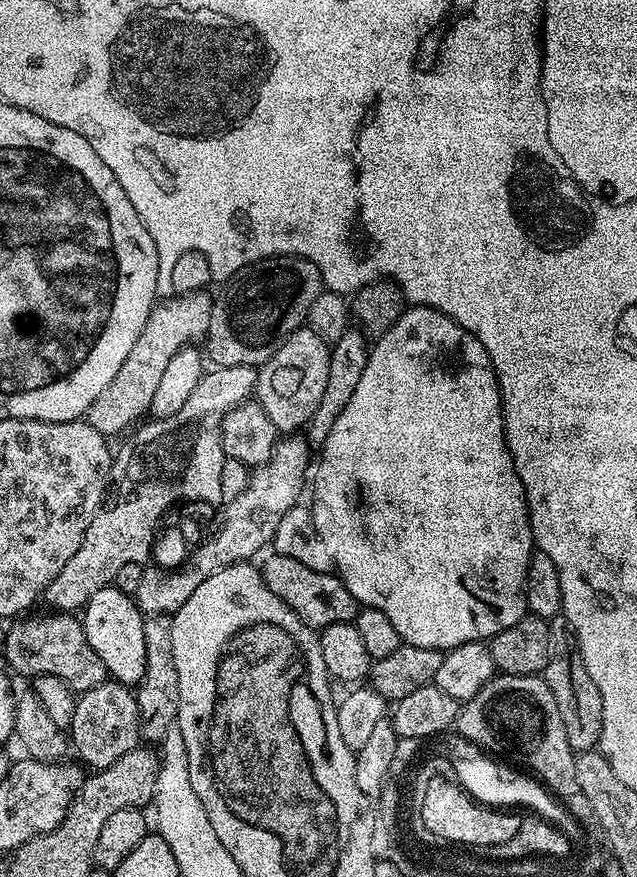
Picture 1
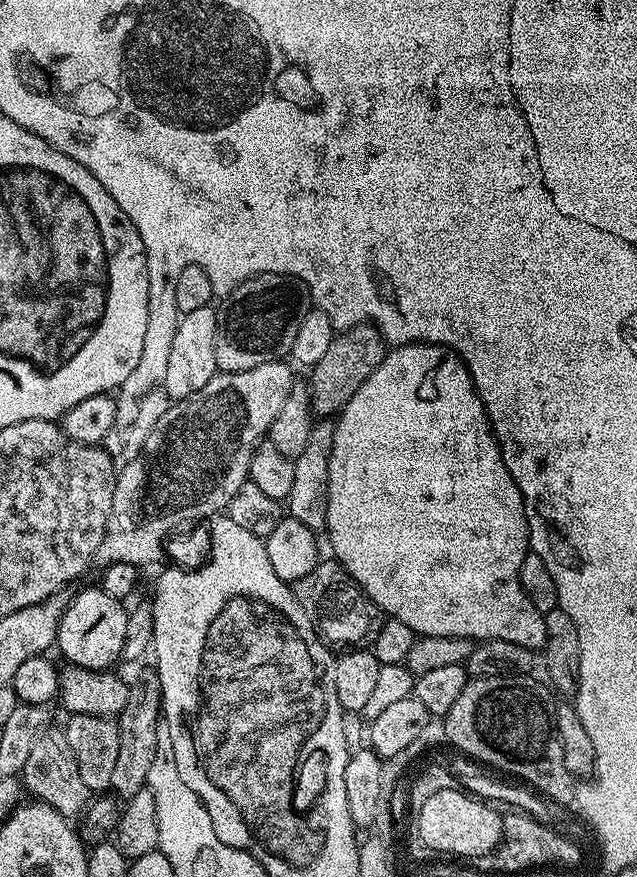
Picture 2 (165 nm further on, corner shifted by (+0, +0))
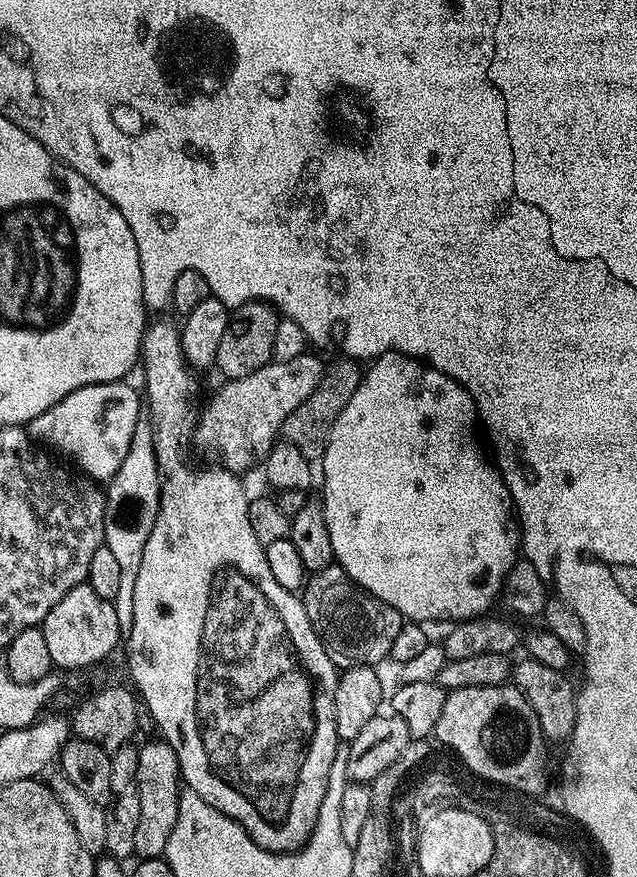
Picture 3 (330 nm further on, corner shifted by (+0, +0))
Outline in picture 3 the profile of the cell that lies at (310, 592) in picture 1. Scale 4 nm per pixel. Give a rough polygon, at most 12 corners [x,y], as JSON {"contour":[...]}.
{"contour":[[333,562],[304,609],[337,669],[379,665],[406,623]]}

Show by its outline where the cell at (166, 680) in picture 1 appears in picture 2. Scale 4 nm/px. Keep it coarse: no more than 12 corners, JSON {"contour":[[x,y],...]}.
{"contour":[[160,682],[129,683],[110,788],[147,785],[162,723]]}

